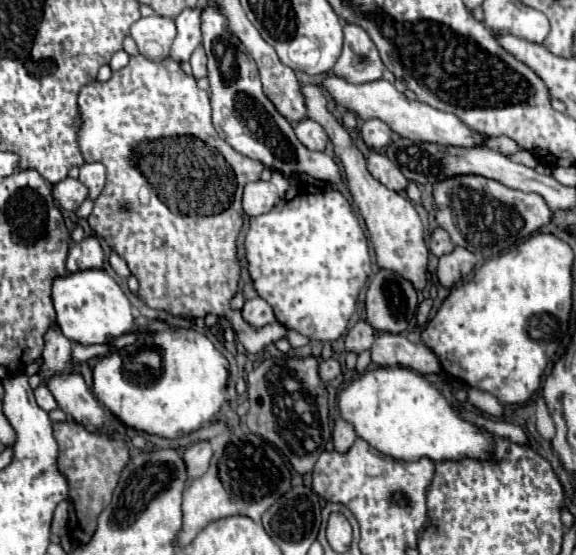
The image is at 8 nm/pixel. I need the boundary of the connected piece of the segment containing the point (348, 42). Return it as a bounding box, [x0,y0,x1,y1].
[333,25,385,83]

